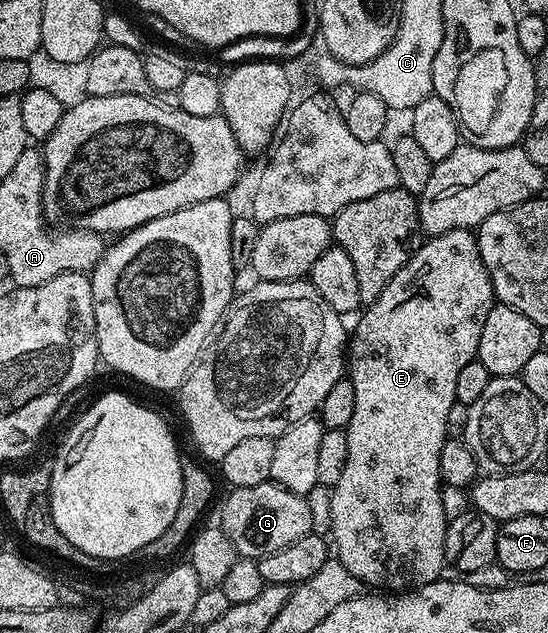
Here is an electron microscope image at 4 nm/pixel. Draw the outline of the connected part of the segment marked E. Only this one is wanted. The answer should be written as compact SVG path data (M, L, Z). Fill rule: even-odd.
M456 227L442 235L435 235L424 240L420 246L410 254L409 259L387 281L387 289L379 293L379 297L373 303L368 304L360 312L361 320L357 328L352 328L351 338L347 343L347 377L355 385L355 414L351 416L348 427L345 428L347 437L347 466L343 469L343 477L331 489L331 547L335 557L343 565L343 569L350 571L366 588L380 589L385 593L400 593L436 583L442 578L441 570L446 570L445 561L445 529L447 517L443 513L443 497L441 496L442 482L439 473L439 453L443 449L446 438L449 435L447 425L447 413L451 413L451 405L457 402L455 397L455 380L463 365L467 365L472 359L476 359L479 349L479 337L483 334L483 321L487 321L487 313L495 305L495 296L491 277L479 257L479 245L477 236L472 230L464 227Z

